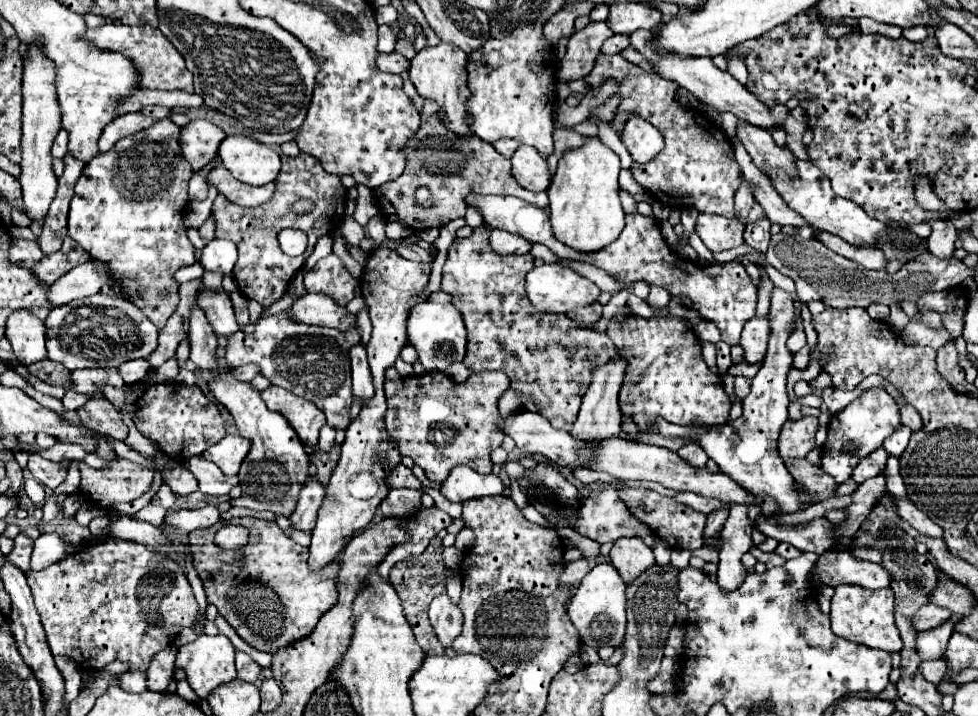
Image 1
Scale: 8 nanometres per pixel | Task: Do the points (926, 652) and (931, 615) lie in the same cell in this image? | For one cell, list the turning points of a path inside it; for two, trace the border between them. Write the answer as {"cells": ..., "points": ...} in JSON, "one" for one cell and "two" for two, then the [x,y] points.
{"cells":"two","points":[[918,632],[936,629],[937,627],[939,627],[939,625],[946,623],[951,618],[952,614]]}

